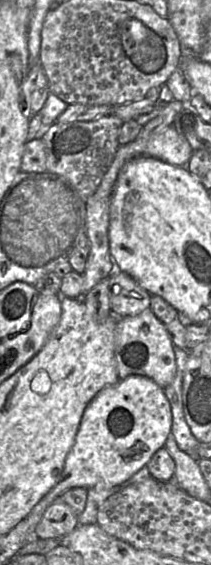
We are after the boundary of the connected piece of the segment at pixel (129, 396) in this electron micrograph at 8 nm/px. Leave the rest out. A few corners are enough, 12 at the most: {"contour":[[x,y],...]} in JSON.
{"contour":[[129,375],[85,407],[58,482],[74,487],[133,476],[171,433],[163,388]]}

